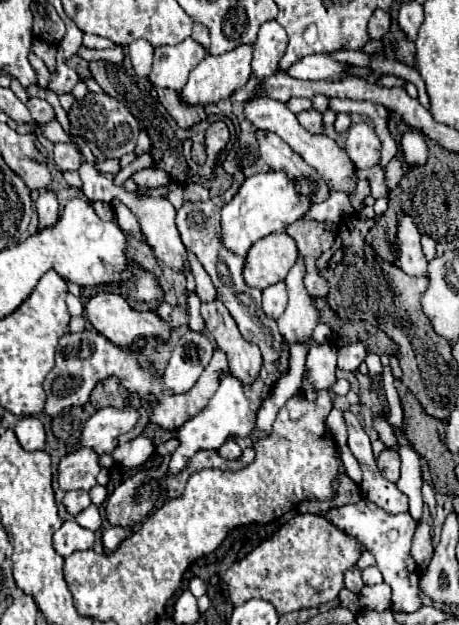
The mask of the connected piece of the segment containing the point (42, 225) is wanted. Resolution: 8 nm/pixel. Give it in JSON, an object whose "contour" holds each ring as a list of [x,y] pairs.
{"contour":[[[43,190],[35,206],[37,206],[37,216],[39,216],[39,230],[45,230],[47,226],[53,226],[59,220],[59,204],[53,192]]]}

